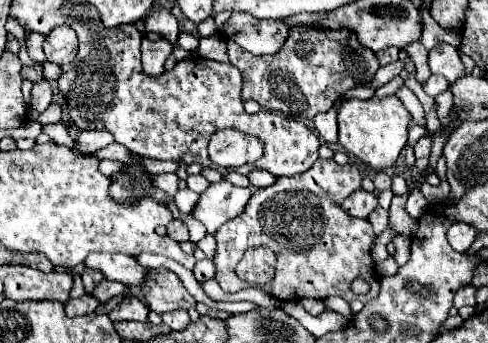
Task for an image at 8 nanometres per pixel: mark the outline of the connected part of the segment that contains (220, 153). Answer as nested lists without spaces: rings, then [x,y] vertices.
[[[219,130],[209,141],[211,161],[223,168],[254,163],[263,153],[263,144],[259,139],[237,130]]]

